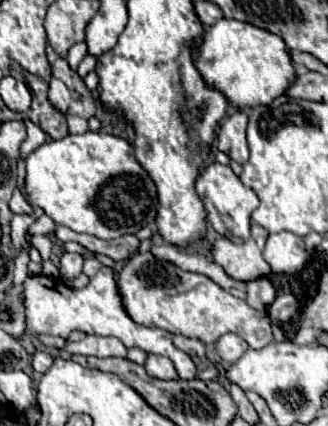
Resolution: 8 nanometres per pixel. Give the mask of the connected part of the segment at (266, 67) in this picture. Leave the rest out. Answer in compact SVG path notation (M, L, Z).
M221 19L217 25L207 27L203 37L191 43L191 57L203 81L221 91L237 109L269 105L269 101L283 95L295 81L295 71L283 39L235 19Z

